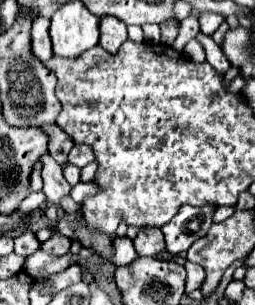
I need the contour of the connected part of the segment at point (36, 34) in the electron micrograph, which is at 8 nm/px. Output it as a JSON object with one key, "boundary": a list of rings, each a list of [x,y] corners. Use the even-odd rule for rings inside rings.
{"boundary":[[[39,16],[33,22],[33,28],[31,28],[31,52],[41,62],[47,62],[53,56],[51,40],[49,40],[49,18]]]}

